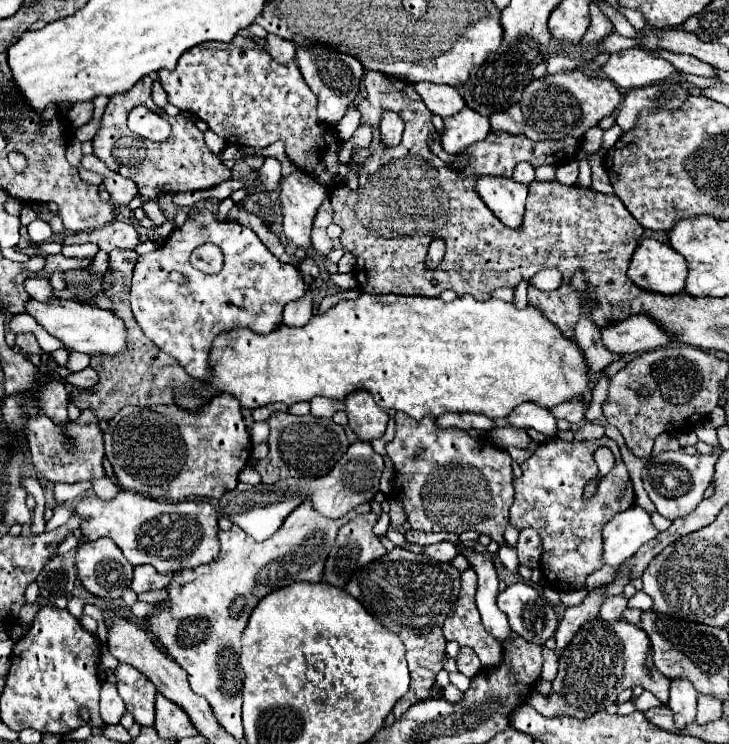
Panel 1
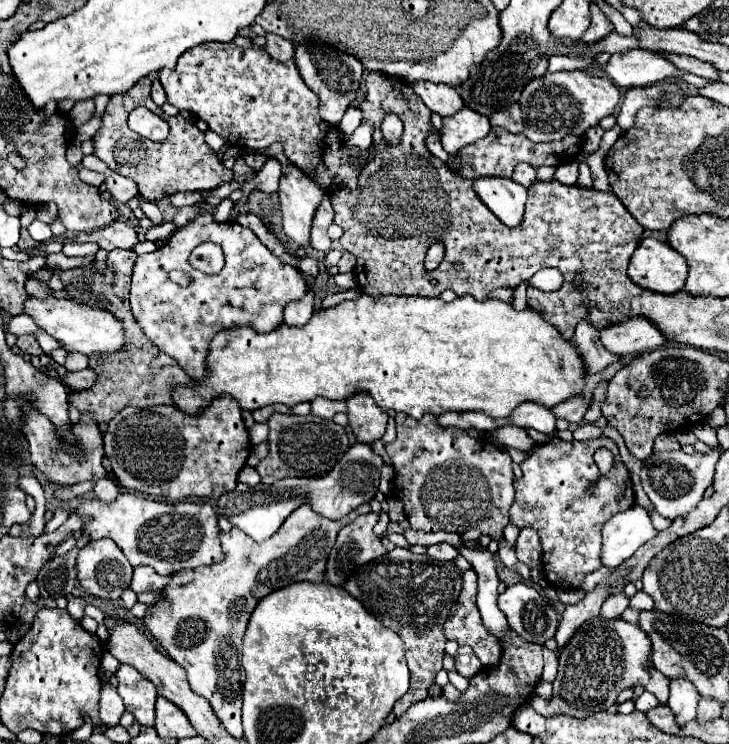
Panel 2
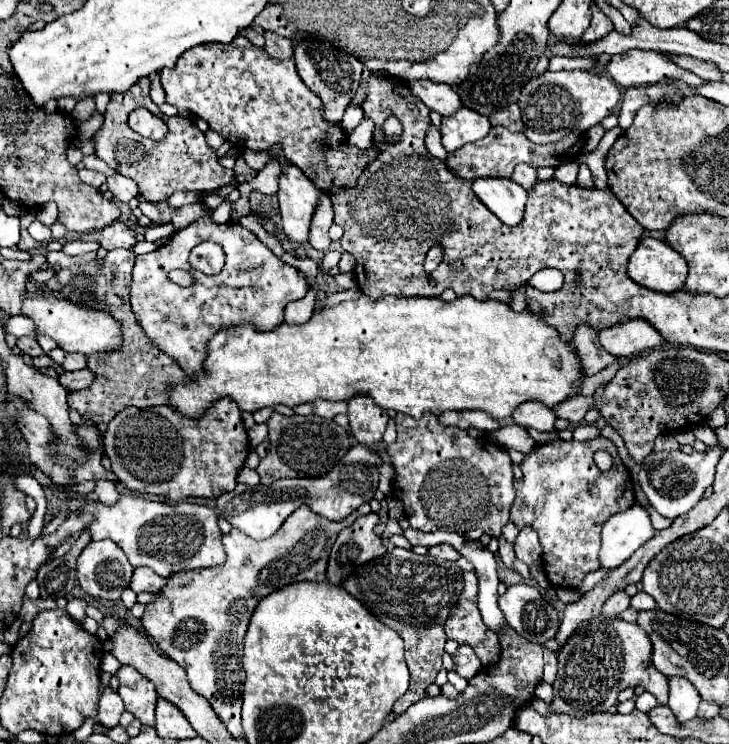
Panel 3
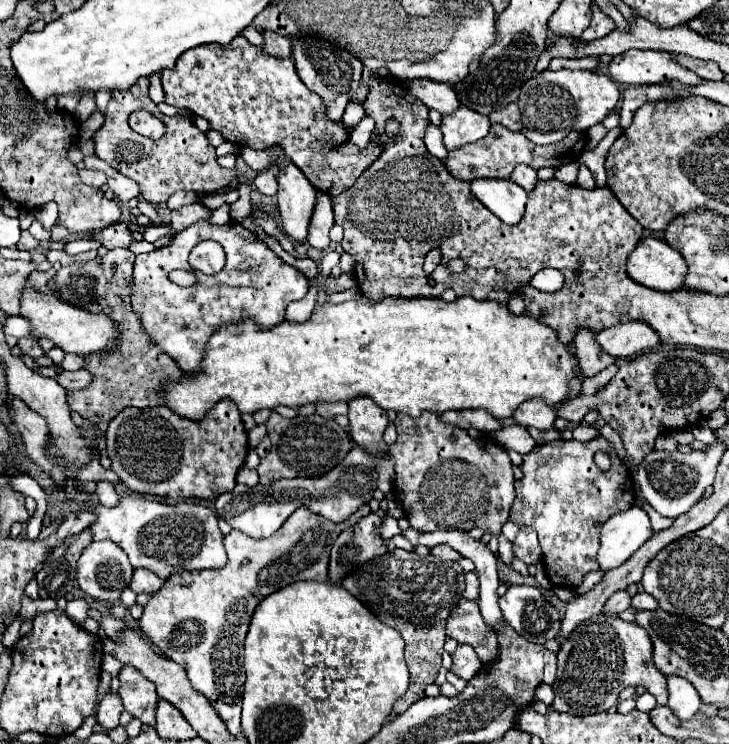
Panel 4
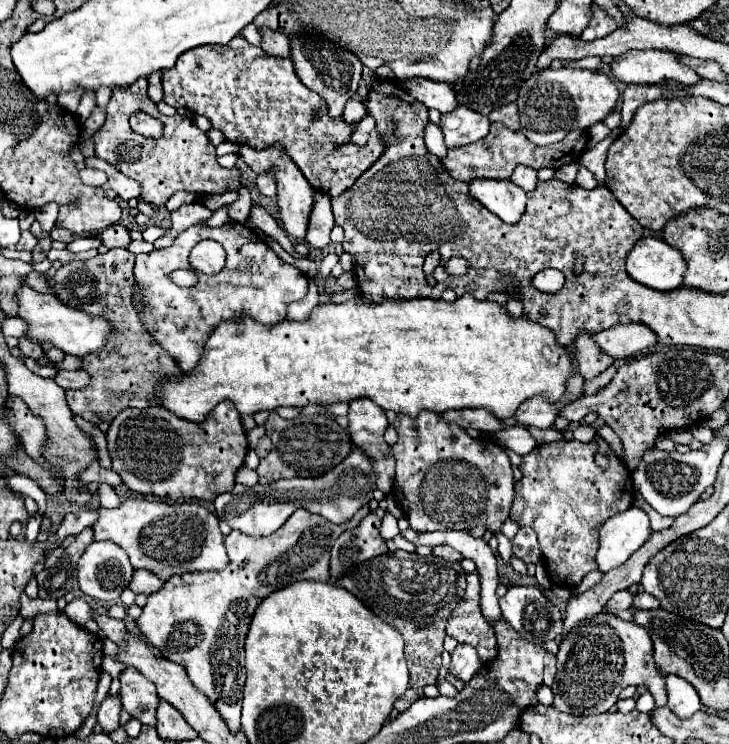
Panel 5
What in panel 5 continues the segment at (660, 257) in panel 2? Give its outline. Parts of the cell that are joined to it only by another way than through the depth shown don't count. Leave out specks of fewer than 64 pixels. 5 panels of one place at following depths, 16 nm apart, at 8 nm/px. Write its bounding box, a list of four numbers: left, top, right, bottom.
[626,238,686,290]

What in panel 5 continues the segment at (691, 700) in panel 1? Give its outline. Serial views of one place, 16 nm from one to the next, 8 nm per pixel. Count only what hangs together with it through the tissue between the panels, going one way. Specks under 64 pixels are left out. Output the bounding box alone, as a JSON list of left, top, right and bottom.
[666,676,700,718]

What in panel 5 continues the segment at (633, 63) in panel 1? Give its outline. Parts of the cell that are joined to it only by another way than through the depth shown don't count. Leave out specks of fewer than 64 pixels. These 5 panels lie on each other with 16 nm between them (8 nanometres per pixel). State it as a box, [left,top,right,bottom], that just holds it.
[612,50,698,84]

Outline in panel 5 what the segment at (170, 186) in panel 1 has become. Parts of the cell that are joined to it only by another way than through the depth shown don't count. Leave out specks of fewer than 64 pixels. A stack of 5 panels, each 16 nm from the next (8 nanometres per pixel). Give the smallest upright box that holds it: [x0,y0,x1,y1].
[92,80,242,206]

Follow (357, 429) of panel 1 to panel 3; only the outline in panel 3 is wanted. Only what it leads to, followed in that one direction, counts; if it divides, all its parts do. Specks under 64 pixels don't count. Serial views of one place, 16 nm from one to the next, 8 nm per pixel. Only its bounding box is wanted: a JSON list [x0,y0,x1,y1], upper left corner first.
[348,396,388,453]

